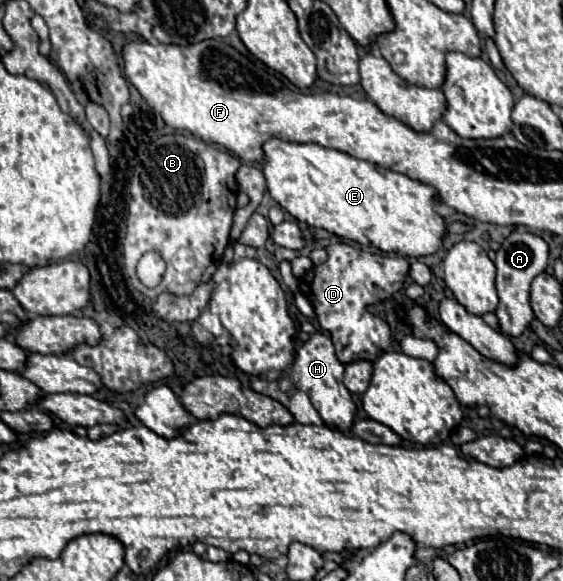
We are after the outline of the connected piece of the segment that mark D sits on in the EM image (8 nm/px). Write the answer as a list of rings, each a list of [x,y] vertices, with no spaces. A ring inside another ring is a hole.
[[[337,242],[330,245],[328,261],[312,267],[312,271],[300,279],[300,291],[310,299],[320,327],[330,333],[336,355],[342,363],[356,359],[374,361],[390,347],[388,325],[380,317],[366,313],[366,307],[374,305],[376,301],[386,301],[396,291],[400,291],[406,281],[408,269],[410,263],[404,257],[364,253],[362,249]]]

